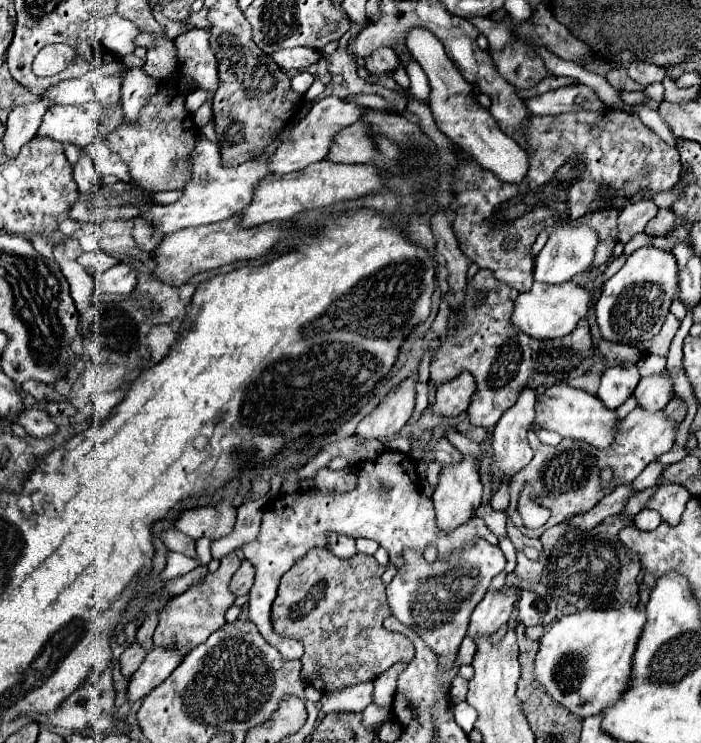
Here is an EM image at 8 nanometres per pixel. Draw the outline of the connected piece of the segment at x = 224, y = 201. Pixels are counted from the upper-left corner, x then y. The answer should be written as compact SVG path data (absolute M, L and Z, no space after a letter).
M200 137L196 143L196 151L194 151L192 179L186 183L184 195L172 205L154 205L150 211L150 221L154 223L154 227L160 233L168 235L168 233L176 233L186 227L218 223L218 221L224 221L224 219L240 213L242 209L248 207L250 199L254 197L254 187L266 175L270 175L270 169L268 169L270 155L272 153L266 153L266 155L254 157L234 169L226 169L226 167L222 167L222 161L220 161L220 149L212 141Z

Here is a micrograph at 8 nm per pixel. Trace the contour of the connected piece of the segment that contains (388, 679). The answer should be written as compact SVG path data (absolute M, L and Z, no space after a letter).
M400 663L392 669L388 669L386 673L378 675L374 681L374 705L378 707L390 707L392 705L392 697L396 691L396 675L404 669L406 665Z

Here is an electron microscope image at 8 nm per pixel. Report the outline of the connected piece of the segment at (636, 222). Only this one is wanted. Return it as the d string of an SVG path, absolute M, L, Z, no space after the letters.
M648 199L626 205L620 211L620 217L618 217L618 237L620 237L620 241L628 243L632 235L642 233L646 223L656 215L656 211L658 211L658 207L654 205L654 201L648 201Z

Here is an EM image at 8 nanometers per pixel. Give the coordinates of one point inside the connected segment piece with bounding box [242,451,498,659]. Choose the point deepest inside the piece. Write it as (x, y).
(387, 506)

